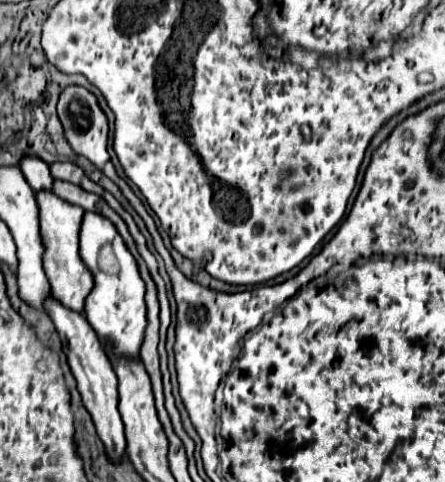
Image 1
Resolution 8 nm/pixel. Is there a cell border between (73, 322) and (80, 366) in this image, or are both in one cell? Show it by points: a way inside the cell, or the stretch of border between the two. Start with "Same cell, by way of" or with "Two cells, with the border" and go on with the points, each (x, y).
Same cell, by way of (77, 366)

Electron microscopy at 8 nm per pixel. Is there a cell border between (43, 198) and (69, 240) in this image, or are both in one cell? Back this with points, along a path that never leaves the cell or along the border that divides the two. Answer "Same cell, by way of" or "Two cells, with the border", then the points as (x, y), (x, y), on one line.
Same cell, by way of (52, 221)

